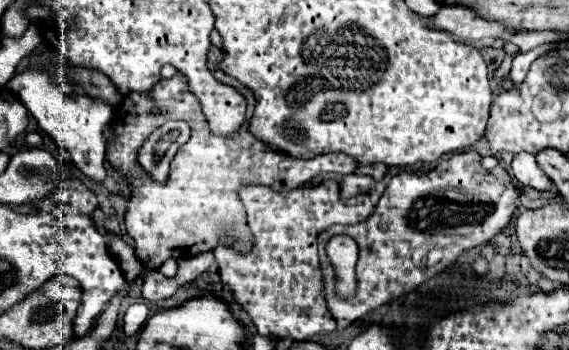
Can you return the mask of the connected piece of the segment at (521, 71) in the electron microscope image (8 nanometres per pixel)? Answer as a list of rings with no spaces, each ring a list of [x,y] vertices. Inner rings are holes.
[[[543,45],[543,47],[531,49],[529,53],[519,53],[519,55],[513,59],[513,67],[511,67],[511,73],[509,73],[509,79],[511,79],[513,87],[519,87],[519,83],[525,79],[527,71],[529,71],[529,63],[531,63],[535,57],[539,57],[539,55],[547,53],[547,51],[551,51],[551,47],[549,47],[549,45]]]

